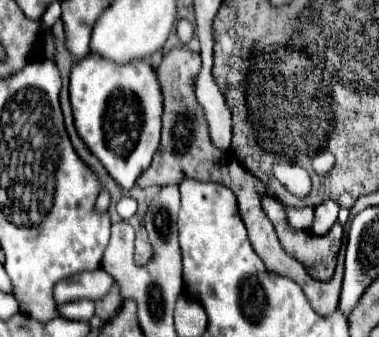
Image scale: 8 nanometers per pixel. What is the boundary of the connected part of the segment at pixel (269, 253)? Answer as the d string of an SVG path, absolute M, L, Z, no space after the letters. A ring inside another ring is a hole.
M181 46L181 48L173 48L171 52L167 52L163 56L163 62L157 68L157 76L163 88L163 96L165 96L165 112L163 112L163 132L161 132L161 146L159 152L155 154L151 166L137 178L137 186L139 188L147 188L147 186L167 186L167 184L181 184L185 178L199 178L199 180L215 180L221 184L227 184L233 194L239 200L239 212L241 218L247 226L249 232L249 240L253 250L257 252L257 256L265 262L267 268L271 268L275 274L287 276L293 282L297 282L311 308L319 314L319 316L329 316L337 310L337 300L339 300L339 290L341 290L341 282L343 282L343 266L337 266L331 282L315 282L307 270L303 268L301 262L297 262L293 256L289 256L283 246L279 244L279 238L275 234L275 228L271 224L271 220L267 218L267 214L261 208L261 198L263 194L271 196L269 188L255 178L251 172L247 172L229 152L219 150L209 136L209 126L205 120L205 112L201 108L201 104L195 98L195 90L193 90L193 80L197 76L201 68L201 58L197 52L191 52L189 48Z

